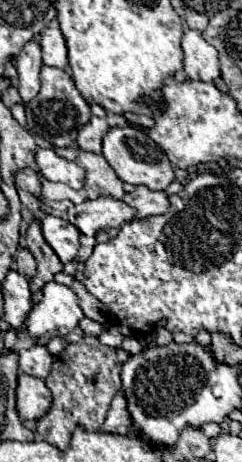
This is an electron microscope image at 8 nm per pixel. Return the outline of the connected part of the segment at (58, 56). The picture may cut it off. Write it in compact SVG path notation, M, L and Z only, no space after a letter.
M56 26L44 28L38 36L36 42L42 48L42 62L46 66L54 68L66 68L68 66L68 52L66 52L66 40Z

